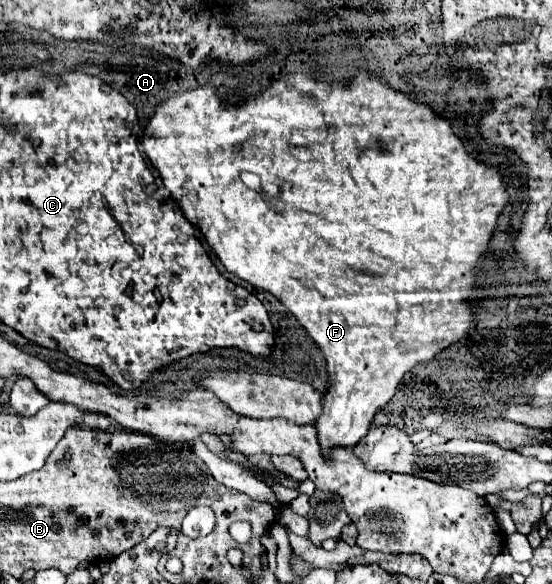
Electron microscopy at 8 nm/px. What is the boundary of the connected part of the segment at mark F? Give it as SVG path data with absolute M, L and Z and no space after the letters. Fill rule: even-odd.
M304 65L304 67L298 69L296 73L288 73L284 79L280 79L280 81L274 83L274 85L270 85L270 87L268 87L262 95L258 95L256 99L246 101L244 105L238 105L238 107L228 107L228 105L224 105L222 101L218 101L218 97L216 97L216 93L214 93L214 87L208 83L208 85L198 87L198 89L194 89L194 91L180 93L180 95L176 95L174 99L168 99L168 101L164 101L162 105L158 105L158 107L156 107L156 113L150 117L148 127L146 127L146 131L144 131L142 149L144 149L144 153L148 155L148 159L152 161L152 165L158 169L158 173L160 173L160 177L162 177L166 189L170 191L170 195L174 197L174 201L180 205L180 209L182 209L186 221L190 221L194 227L198 227L198 231L204 235L206 243L208 243L208 245L212 247L212 251L218 255L218 259L222 261L222 265L224 265L232 275L236 275L236 277L242 279L242 281L248 281L248 283L254 285L256 289L270 291L280 303L286 305L286 309L296 317L296 321L300 323L300 327L304 327L306 333L308 333L308 335L314 339L314 343L320 347L320 351L322 351L322 355L324 355L324 361L326 361L328 387L326 387L326 393L324 393L324 397L322 397L322 413L320 413L320 417L316 419L314 427L318 429L318 441L320 441L320 447L322 447L322 453L324 453L324 455L328 455L328 451L330 451L330 449L336 449L336 447L354 447L354 445L358 445L358 441L368 433L368 429L370 429L370 425L372 425L372 421L374 421L374 415L394 397L394 391L396 391L398 383L402 381L402 377L404 377L414 365L418 365L420 361L430 361L434 355L438 355L440 351L444 351L446 347L450 347L454 341L462 339L464 333L468 331L468 327L470 327L470 323L472 323L472 319L474 319L474 311L472 311L472 305L474 305L474 303L472 303L472 301L466 301L464 297L466 297L468 293L474 291L474 289L472 289L472 283L476 281L476 277L478 277L478 273L480 273L480 269L478 269L476 265L480 263L480 255L482 255L482 253L486 251L486 247L488 247L488 241L490 241L490 237L492 237L492 231L494 231L494 227L496 227L496 219L498 219L500 211L502 211L504 205L508 203L506 183L502 181L500 171L498 171L496 167L480 165L478 161L474 161L474 159L464 151L462 141L454 135L454 131L452 131L452 127L450 127L450 121L446 121L444 117L438 117L428 105L414 103L406 93L398 93L398 91L390 89L386 81L368 75L368 71L358 71L358 75L354 77L352 83L348 83L348 85L344 85L344 87L338 85L338 83L330 85L328 81L318 79L318 77L316 77L316 71L310 71L310 69ZM242 171L252 171L252 173L260 175L260 179L262 179L262 189L260 189L260 191L248 189L248 187L244 185L244 181L240 179L240 173L242 173Z

